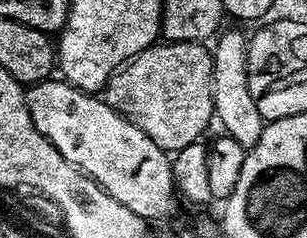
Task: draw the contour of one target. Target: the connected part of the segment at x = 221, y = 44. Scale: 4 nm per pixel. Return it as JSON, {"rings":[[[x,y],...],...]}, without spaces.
{"rings":[[[239,32],[218,33],[213,44],[213,102],[214,115],[223,123],[222,131],[233,137],[245,150],[252,148],[263,133],[263,115],[257,110],[257,102],[253,102],[253,94],[249,94],[249,74],[247,73],[247,41],[246,35]]]}

